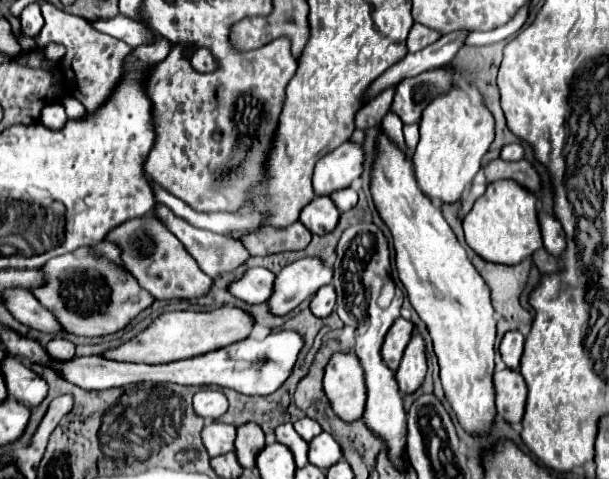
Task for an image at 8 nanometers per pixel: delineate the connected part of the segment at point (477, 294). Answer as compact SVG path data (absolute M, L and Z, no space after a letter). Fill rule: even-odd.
M380 136L370 190L382 220L394 236L396 268L408 290L410 304L430 330L446 400L470 436L486 438L496 420L496 388L492 378L496 318L488 286L442 218L440 206L420 190L410 162L386 136Z

